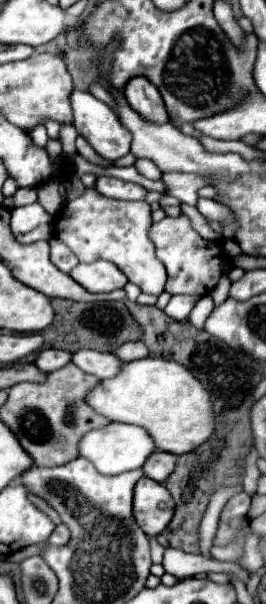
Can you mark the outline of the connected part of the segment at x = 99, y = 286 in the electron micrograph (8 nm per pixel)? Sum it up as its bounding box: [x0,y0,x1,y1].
[69,260,127,292]

